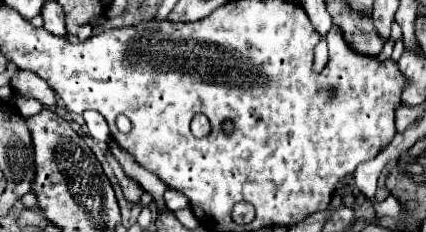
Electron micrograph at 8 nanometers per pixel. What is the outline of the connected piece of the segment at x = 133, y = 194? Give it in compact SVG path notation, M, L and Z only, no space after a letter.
M108 153L108 163L110 163L110 167L112 167L112 171L114 171L114 175L116 175L116 179L118 179L122 191L124 191L124 197L126 197L128 201L136 203L136 201L144 195L144 189L142 189L132 177L128 177L128 175L124 173L124 169L120 167L120 163L118 163L110 153Z

